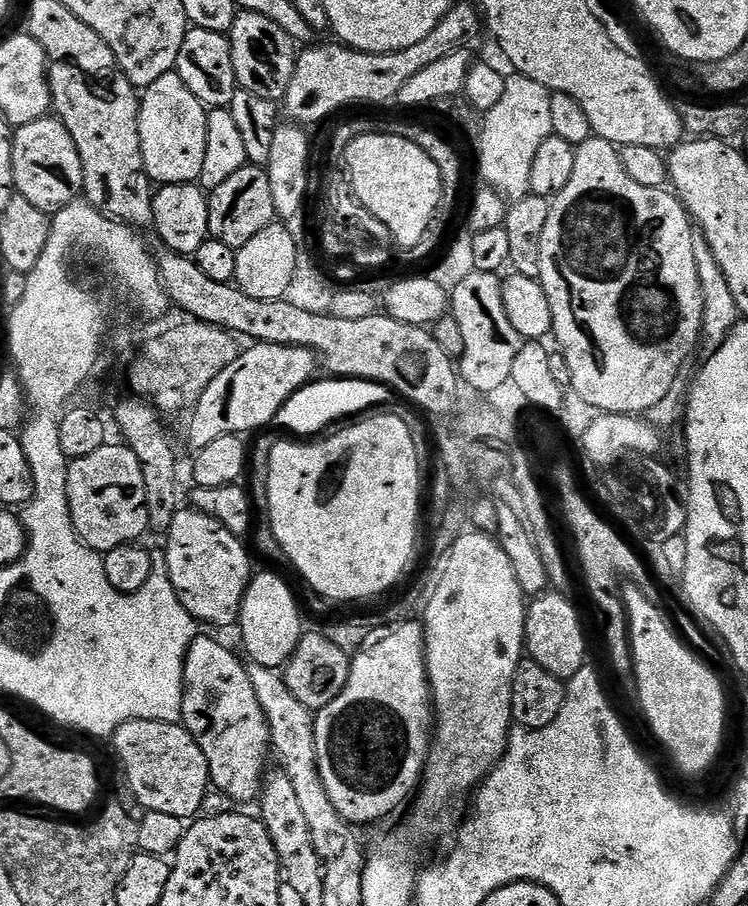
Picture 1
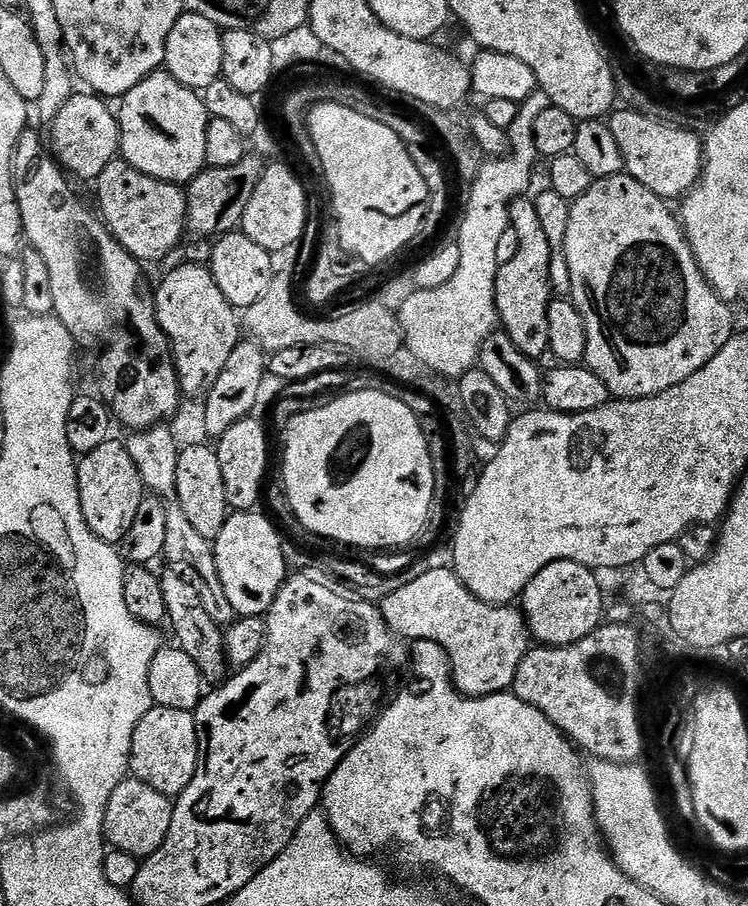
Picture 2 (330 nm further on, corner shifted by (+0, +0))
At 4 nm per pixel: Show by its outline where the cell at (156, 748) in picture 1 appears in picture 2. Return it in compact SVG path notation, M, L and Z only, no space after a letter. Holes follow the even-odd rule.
M153 706L146 714L146 718L138 722L138 730L134 730L128 759L131 775L146 782L146 786L154 786L158 794L175 798L186 790L186 786L190 786L197 766L198 730L195 715L186 710Z

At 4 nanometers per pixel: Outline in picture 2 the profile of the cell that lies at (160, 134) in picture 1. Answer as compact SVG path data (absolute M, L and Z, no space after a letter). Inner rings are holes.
M166 70L150 74L119 101L120 156L150 178L187 185L206 165L206 130L210 119L203 95L182 86Z

